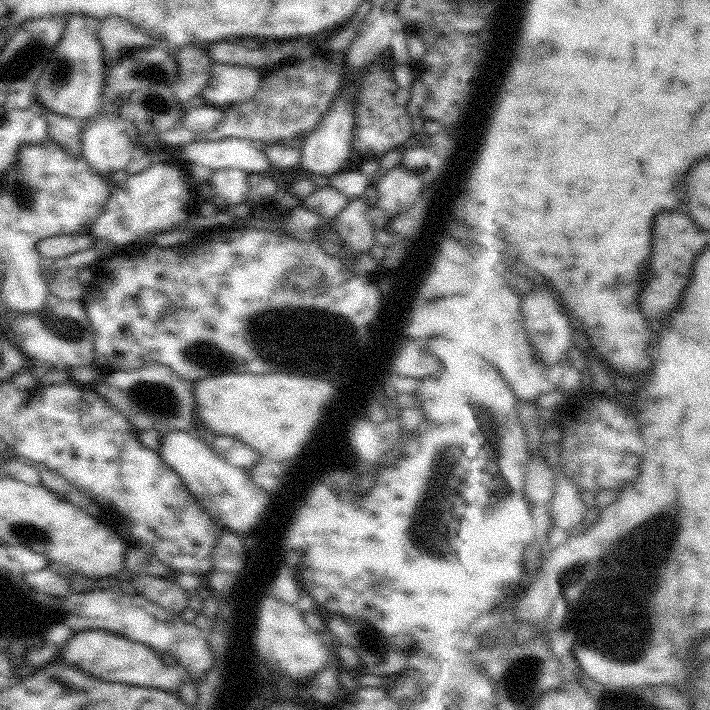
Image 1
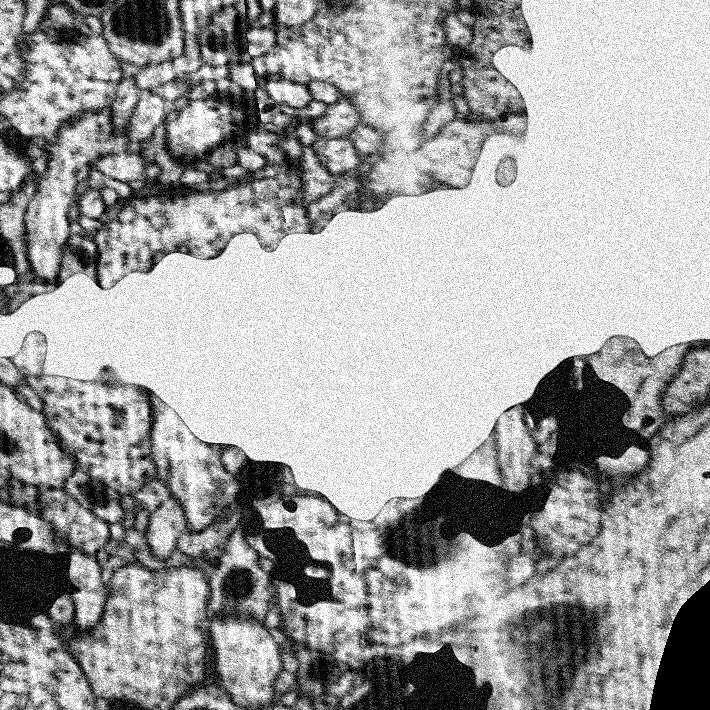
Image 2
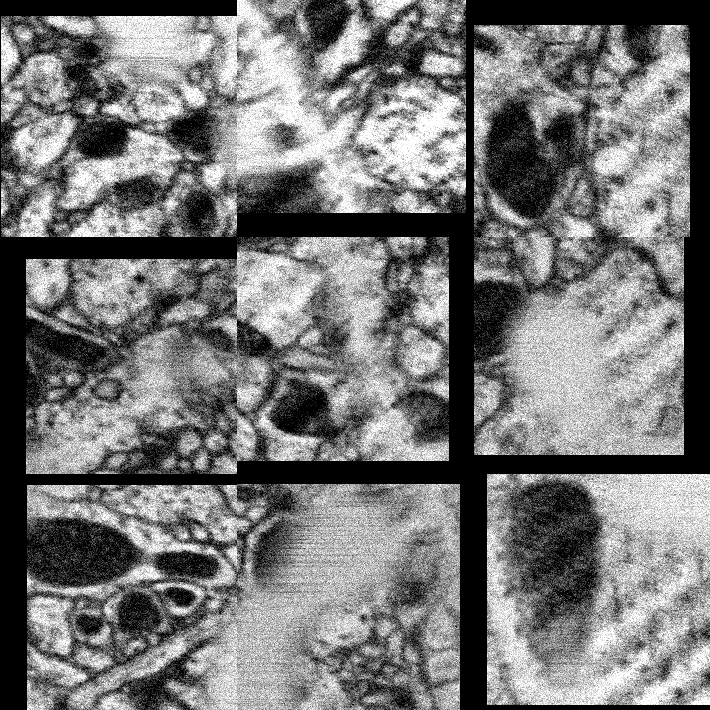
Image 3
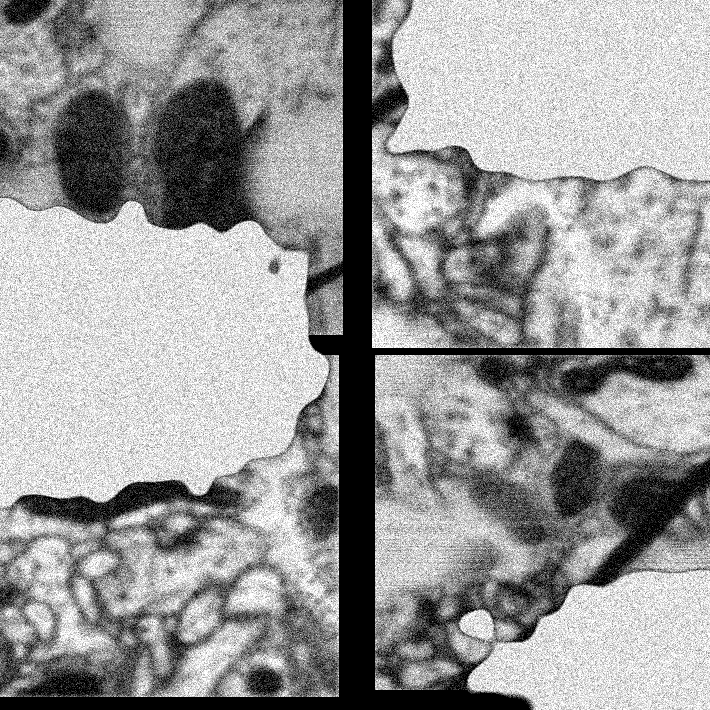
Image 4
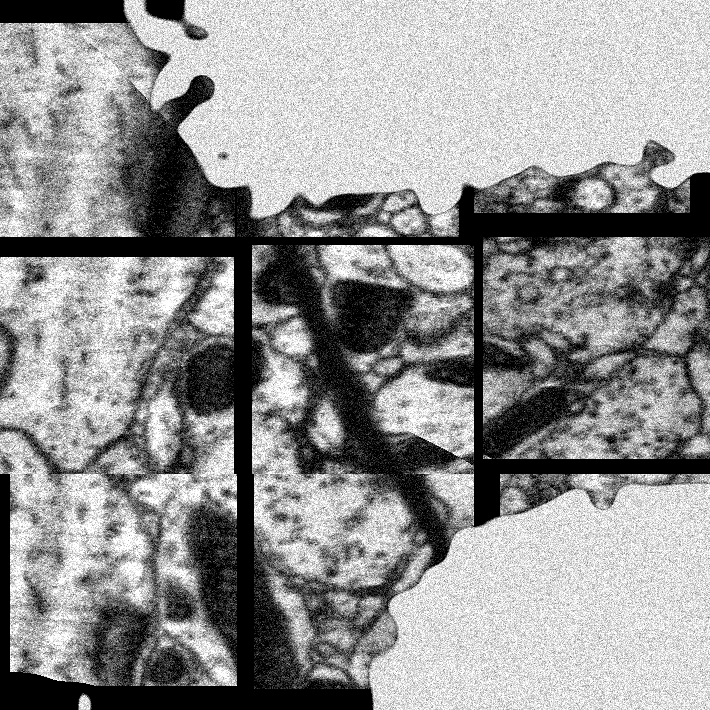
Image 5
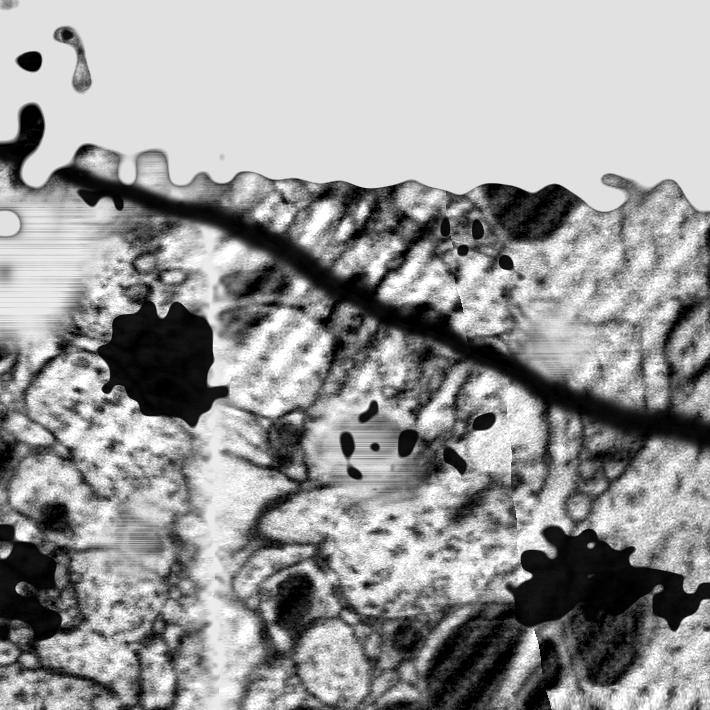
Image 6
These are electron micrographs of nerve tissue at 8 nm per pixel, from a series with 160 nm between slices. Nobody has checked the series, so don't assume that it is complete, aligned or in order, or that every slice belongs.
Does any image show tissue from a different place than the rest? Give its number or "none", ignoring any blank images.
none

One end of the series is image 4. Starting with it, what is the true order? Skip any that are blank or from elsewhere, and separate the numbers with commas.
4, 3, 5, 6, 2, 1

